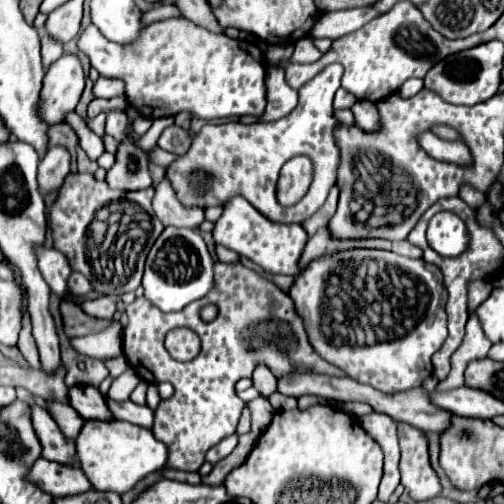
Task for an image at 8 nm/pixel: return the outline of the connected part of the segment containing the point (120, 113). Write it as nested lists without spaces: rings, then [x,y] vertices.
[[[109,110],[105,132],[115,140],[123,140],[127,134],[127,114],[125,110]]]

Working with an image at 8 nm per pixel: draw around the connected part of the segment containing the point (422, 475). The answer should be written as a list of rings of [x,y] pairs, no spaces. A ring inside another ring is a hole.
[[[397,424],[401,444],[401,484],[417,502],[439,496],[441,484],[429,464],[427,438],[409,424]]]

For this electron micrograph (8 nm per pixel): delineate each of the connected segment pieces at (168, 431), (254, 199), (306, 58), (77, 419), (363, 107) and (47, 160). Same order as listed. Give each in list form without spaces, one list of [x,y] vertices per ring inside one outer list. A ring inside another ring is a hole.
[[[215,262],[215,280],[221,280],[221,294],[217,294],[217,292],[211,292],[211,294],[207,294],[205,298],[201,298],[201,300],[197,300],[197,302],[193,302],[193,304],[189,304],[189,306],[185,306],[181,312],[171,312],[171,314],[165,314],[165,312],[161,312],[159,308],[155,308],[153,304],[149,304],[149,300],[145,300],[145,298],[137,298],[133,304],[129,304],[127,306],[127,310],[125,310],[125,314],[127,314],[127,328],[125,328],[125,334],[123,334],[123,354],[125,354],[125,358],[127,358],[127,362],[129,362],[129,366],[137,372],[137,376],[141,378],[141,374],[143,372],[147,372],[147,378],[149,380],[155,380],[155,382],[171,382],[173,384],[173,388],[175,388],[175,394],[171,396],[171,398],[167,398],[167,400],[161,400],[161,404],[159,404],[159,408],[155,410],[155,426],[153,426],[153,434],[155,434],[155,438],[157,440],[161,440],[167,448],[169,448],[169,462],[167,462],[167,466],[169,468],[175,468],[175,470],[189,470],[189,472],[197,472],[201,466],[203,466],[203,462],[205,462],[205,454],[207,454],[207,450],[209,448],[213,448],[215,444],[219,444],[223,438],[227,438],[227,436],[231,436],[231,434],[235,434],[235,430],[237,430],[237,422],[239,422],[239,416],[241,416],[241,410],[245,408],[245,402],[241,402],[239,398],[237,398],[237,394],[235,394],[235,382],[237,380],[241,380],[241,378],[251,378],[251,374],[253,374],[253,370],[255,370],[255,366],[257,366],[257,362],[265,362],[269,368],[271,368],[271,372],[275,374],[275,376],[283,376],[283,374],[289,374],[289,372],[293,372],[293,370],[299,370],[299,372],[305,372],[305,370],[317,370],[317,372],[323,372],[323,374],[331,374],[331,376],[345,376],[339,368],[335,368],[335,366],[331,366],[329,362],[325,362],[325,360],[321,360],[321,356],[311,348],[311,344],[309,344],[309,340],[307,340],[307,334],[305,334],[305,328],[303,328],[303,320],[297,316],[297,312],[295,312],[295,308],[293,308],[293,300],[291,300],[291,296],[289,294],[285,294],[283,290],[279,290],[273,282],[267,282],[265,278],[261,278],[259,274],[255,274],[253,270],[249,270],[249,268],[245,268],[243,264],[235,264],[235,266],[231,266],[231,264],[223,264],[223,262]],[[207,304],[215,304],[217,308],[219,308],[219,314],[217,314],[217,318],[215,320],[211,320],[211,322],[205,322],[203,318],[201,318],[201,308],[203,306],[207,306]],[[267,308],[269,308],[269,326],[273,324],[275,328],[277,328],[277,334],[275,334],[275,342],[271,344],[267,344],[267,342],[261,342],[263,338],[265,338],[265,324],[267,324]],[[251,326],[255,328],[255,338],[261,342],[261,344],[257,344],[257,346],[251,346]],[[173,328],[191,328],[195,334],[199,334],[199,338],[201,338],[201,352],[191,360],[191,362],[175,362],[171,356],[169,356],[169,352],[165,350],[165,346],[155,346],[155,342],[159,342],[159,340],[163,340],[163,336],[169,332],[169,330],[173,330]]]
[[[341,64],[327,66],[321,74],[317,74],[305,88],[299,90],[297,108],[275,122],[257,122],[257,124],[205,124],[201,132],[193,138],[193,144],[185,156],[179,156],[169,168],[167,176],[185,206],[221,206],[233,196],[243,196],[251,202],[265,218],[279,224],[305,222],[313,216],[323,202],[327,200],[329,190],[337,182],[337,168],[341,164],[341,150],[335,142],[335,108],[333,96],[339,88],[343,68]],[[305,154],[313,158],[315,176],[309,192],[301,202],[291,208],[285,208],[275,198],[275,184],[279,178],[281,166],[293,156]]]
[[[301,38],[295,44],[295,52],[291,57],[291,61],[299,64],[309,64],[309,62],[317,62],[321,58],[321,50],[313,44],[313,38]]]
[[[49,402],[49,412],[51,412],[53,420],[59,424],[59,428],[63,430],[63,434],[69,438],[75,438],[85,424],[85,420],[81,420],[81,416],[77,416],[77,412],[67,404]]]
[[[359,100],[353,108],[353,114],[355,114],[355,120],[357,120],[357,126],[361,128],[361,130],[379,130],[379,112],[377,112],[377,106],[375,106],[375,102],[369,102],[369,100]]]
[[[51,146],[45,158],[39,164],[39,186],[41,194],[47,194],[53,188],[59,188],[65,176],[71,170],[71,154],[65,146]]]

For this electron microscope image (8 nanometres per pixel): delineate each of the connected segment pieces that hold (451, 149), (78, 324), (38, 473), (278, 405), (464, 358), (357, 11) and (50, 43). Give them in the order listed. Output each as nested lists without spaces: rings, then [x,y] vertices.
[[[431,132],[417,134],[417,142],[421,144],[421,148],[429,156],[433,156],[441,162],[451,162],[451,164],[459,164],[459,166],[471,166],[473,164],[473,156],[463,142],[461,144],[459,142],[447,142],[447,140],[437,138]]]
[[[73,300],[61,302],[61,314],[63,314],[63,322],[65,322],[65,334],[69,338],[95,334],[95,332],[105,330],[111,324],[111,320],[97,320],[89,314],[81,312],[81,306],[75,304]]]
[[[39,458],[33,464],[27,478],[57,498],[77,496],[77,494],[85,494],[93,490],[91,480],[85,476],[81,468],[49,462],[45,458]]]
[[[273,392],[269,396],[269,402],[273,404],[275,410],[293,410],[297,408],[297,398],[291,398],[291,396],[283,396],[279,392]]]
[[[473,312],[467,320],[467,334],[463,338],[463,344],[457,348],[457,352],[451,358],[451,372],[437,386],[437,390],[463,386],[463,370],[465,370],[467,362],[471,362],[473,358],[485,358],[489,348],[491,348],[491,340],[485,336],[477,312]]]
[[[377,6],[325,12],[319,18],[319,22],[317,22],[315,30],[313,30],[313,36],[337,40],[347,32],[355,32],[355,30],[363,28],[367,22],[371,22],[377,16],[381,16],[381,10],[377,10]]]
[[[43,34],[41,36],[41,54],[43,54],[43,66],[49,68],[63,52],[63,44],[59,40],[53,40],[53,36]]]

